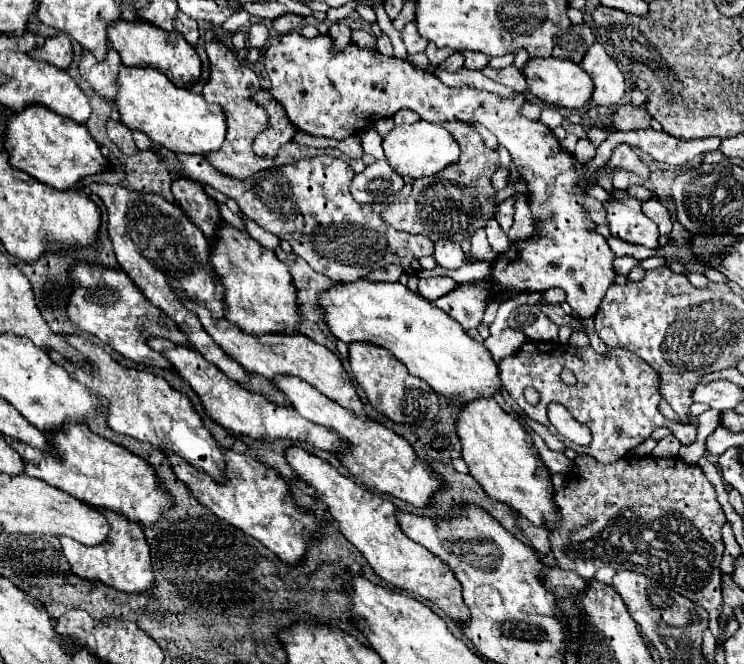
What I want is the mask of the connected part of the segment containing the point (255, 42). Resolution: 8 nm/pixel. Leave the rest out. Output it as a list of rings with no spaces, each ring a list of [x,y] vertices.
[[[253,24],[251,28],[249,28],[249,44],[253,46],[253,48],[259,48],[259,50],[263,50],[265,48],[265,44],[267,44],[267,36],[269,36],[269,30],[267,30],[267,26],[265,24]]]

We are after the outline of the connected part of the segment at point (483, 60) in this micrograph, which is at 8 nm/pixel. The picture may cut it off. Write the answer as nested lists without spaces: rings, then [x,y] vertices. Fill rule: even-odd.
[[[475,52],[463,54],[463,56],[465,56],[465,68],[475,68],[475,70],[487,66],[489,60],[491,60],[491,58],[487,58],[485,54],[475,54]]]

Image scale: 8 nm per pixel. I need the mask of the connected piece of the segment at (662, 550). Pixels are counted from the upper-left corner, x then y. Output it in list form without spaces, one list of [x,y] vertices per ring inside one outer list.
[[[579,454],[573,468],[565,476],[565,488],[555,492],[555,504],[561,514],[559,524],[551,528],[551,552],[561,570],[571,570],[583,580],[591,580],[603,566],[615,570],[633,570],[651,580],[659,580],[667,588],[683,594],[691,602],[709,612],[713,634],[719,634],[719,614],[723,610],[721,598],[721,572],[719,562],[723,556],[721,528],[727,522],[721,504],[715,498],[713,484],[705,478],[697,464],[687,464],[681,458],[621,458],[613,464],[601,464],[591,456]]]

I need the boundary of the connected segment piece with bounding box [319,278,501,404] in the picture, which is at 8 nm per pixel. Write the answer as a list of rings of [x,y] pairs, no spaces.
[[[339,282],[319,296],[319,308],[331,334],[345,342],[367,342],[389,350],[407,370],[425,380],[437,394],[455,398],[459,404],[471,402],[471,398],[491,398],[501,388],[499,366],[493,362],[487,348],[469,338],[465,330],[451,322],[451,318],[439,310],[433,302],[423,300],[417,292],[411,292],[401,282]]]

